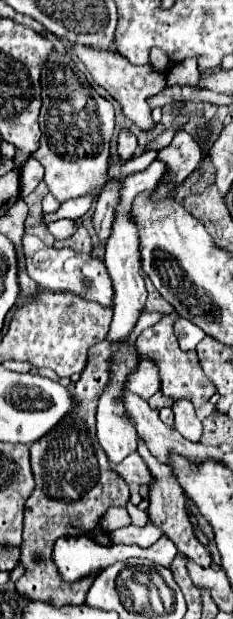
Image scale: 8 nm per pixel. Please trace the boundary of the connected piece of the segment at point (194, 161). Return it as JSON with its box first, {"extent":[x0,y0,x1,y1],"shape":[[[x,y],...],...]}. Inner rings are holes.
{"extent":[158,131,202,187],"shape":[[[178,131],[176,137],[172,139],[172,143],[166,149],[162,149],[158,153],[158,157],[170,165],[170,169],[172,169],[168,173],[168,175],[172,175],[170,183],[174,183],[174,187],[176,187],[200,165],[202,151],[190,133]]]}

